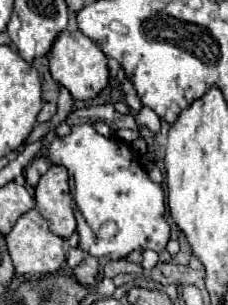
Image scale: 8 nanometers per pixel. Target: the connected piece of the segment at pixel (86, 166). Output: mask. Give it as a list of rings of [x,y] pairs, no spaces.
[[[79,124],[71,128],[69,136],[51,142],[49,160],[51,164],[65,166],[75,182],[73,200],[83,216],[77,218],[83,252],[105,260],[119,260],[133,250],[165,250],[169,224],[165,218],[163,186],[149,178],[141,168],[139,156],[127,142],[115,136],[101,136],[93,124]]]

